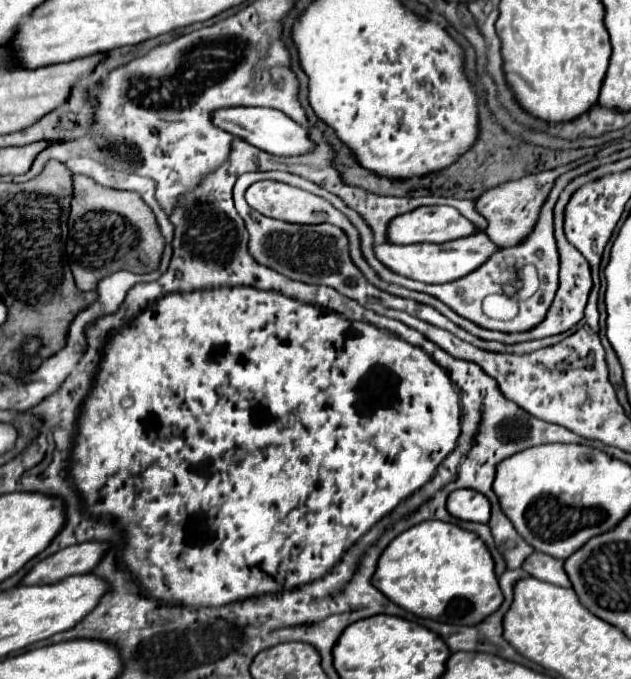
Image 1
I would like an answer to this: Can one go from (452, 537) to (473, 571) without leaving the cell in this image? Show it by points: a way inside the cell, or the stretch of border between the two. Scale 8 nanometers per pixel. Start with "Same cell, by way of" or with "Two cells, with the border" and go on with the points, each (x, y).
Same cell, by way of (465, 543), (474, 571)

